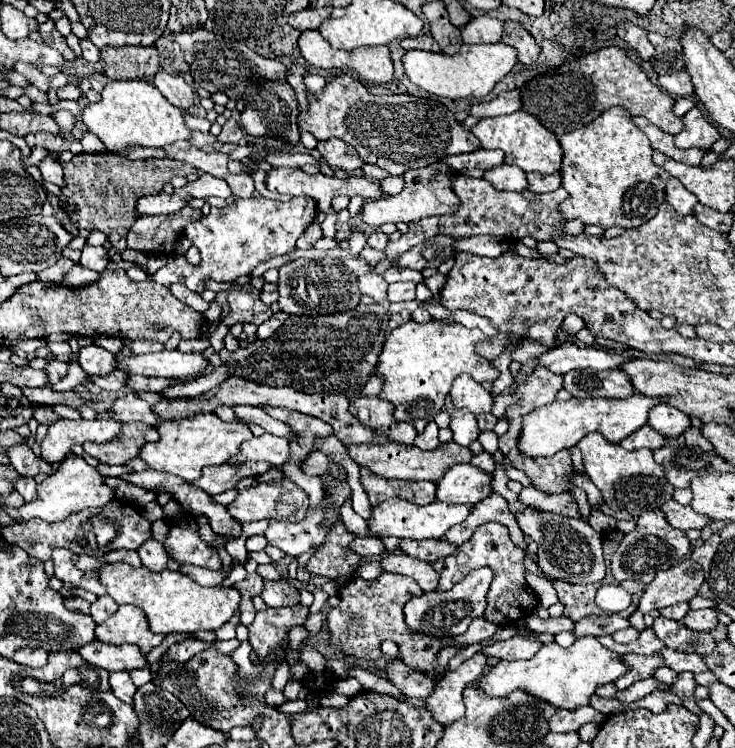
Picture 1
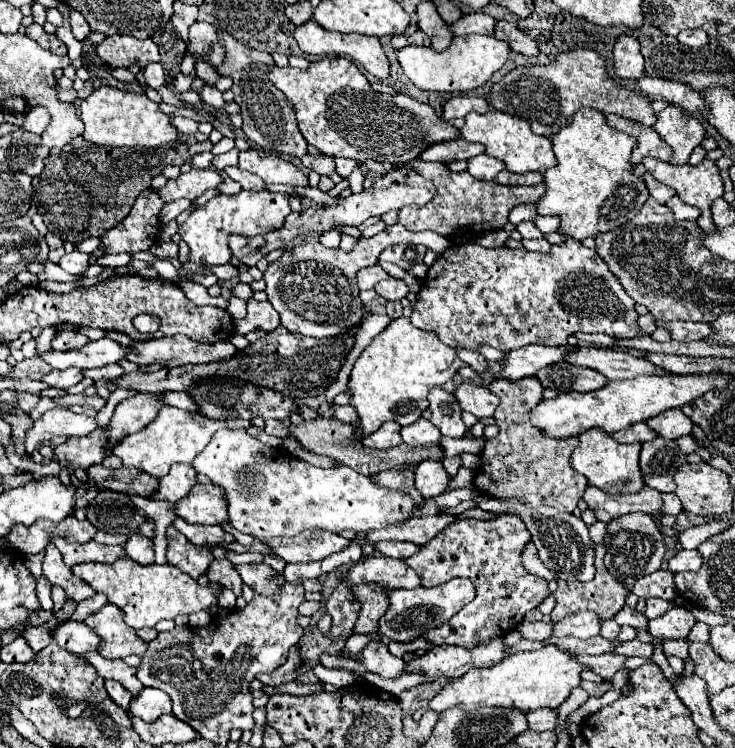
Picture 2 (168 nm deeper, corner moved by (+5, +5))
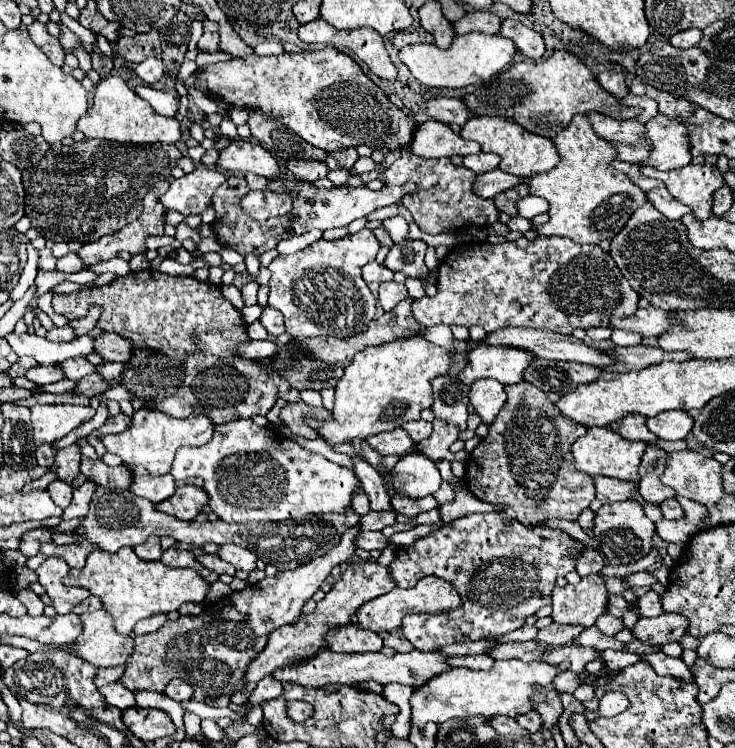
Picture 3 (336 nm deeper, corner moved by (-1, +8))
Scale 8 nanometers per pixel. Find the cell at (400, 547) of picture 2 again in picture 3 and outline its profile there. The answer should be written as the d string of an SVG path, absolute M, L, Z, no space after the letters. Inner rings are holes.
M360 532L360 536L356 536L356 548L360 550L384 550L386 546L392 546L392 542L386 540L382 532Z

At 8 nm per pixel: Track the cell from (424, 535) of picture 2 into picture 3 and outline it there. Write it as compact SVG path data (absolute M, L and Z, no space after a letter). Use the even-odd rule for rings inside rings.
M358 526L348 528L342 534L340 544L334 546L328 554L298 566L296 570L280 570L276 576L266 576L256 584L248 584L242 592L232 592L220 602L208 604L198 616L180 616L178 620L168 620L152 634L136 636L134 652L124 664L124 674L116 682L132 692L164 692L172 678L184 678L194 686L192 698L198 702L202 702L204 696L242 690L246 666L258 652L264 650L270 632L298 620L304 602L314 596L332 568L348 562L354 556L354 540L358 532Z

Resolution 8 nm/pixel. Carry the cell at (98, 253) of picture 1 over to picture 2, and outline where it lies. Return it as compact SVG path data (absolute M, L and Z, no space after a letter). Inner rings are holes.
M74 249L72 253L64 255L58 265L60 265L64 271L72 273L72 275L82 275L82 273L88 269L88 257L90 257L88 253L82 253L82 251Z

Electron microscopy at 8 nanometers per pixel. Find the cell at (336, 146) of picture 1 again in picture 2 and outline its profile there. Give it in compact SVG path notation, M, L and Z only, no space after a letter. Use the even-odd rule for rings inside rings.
M304 155L302 157L302 165L306 169L312 169L316 171L318 175L330 175L334 171L334 157L328 157L328 155Z

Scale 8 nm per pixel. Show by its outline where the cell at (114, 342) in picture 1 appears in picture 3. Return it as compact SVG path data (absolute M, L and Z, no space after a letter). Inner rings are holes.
M94 304L94 306L88 310L88 314L86 314L86 316L70 320L70 322L68 322L68 326L74 330L74 334L76 334L76 336L84 336L84 334L90 334L90 330L96 326L98 318L100 318L100 306L98 306L98 304Z

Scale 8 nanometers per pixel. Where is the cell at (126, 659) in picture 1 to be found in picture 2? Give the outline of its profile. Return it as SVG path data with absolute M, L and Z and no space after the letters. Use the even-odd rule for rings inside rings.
M66 621L66 623L60 623L54 631L54 641L74 653L74 655L84 655L84 653L90 653L90 651L96 651L98 649L98 643L102 639L98 639L98 635L94 635L84 623L78 623L78 621Z

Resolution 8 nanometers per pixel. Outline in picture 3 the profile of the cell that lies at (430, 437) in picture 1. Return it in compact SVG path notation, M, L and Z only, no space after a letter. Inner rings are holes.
M418 420L418 422L408 422L402 426L404 430L408 430L410 438L414 442L422 442L428 434L432 434L432 424L430 422L424 422L424 420Z

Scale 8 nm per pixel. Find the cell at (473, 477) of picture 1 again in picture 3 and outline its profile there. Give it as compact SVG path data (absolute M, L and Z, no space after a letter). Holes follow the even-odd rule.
M416 452L402 456L390 472L392 494L404 494L408 498L424 498L434 494L440 484L442 478L436 464Z

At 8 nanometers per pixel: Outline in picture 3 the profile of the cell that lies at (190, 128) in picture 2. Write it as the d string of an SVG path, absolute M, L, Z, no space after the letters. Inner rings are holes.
M136 86L134 92L142 100L146 100L162 116L174 116L178 112L178 98L168 94L168 92L162 92L162 90L156 90L156 88L150 88L150 86Z

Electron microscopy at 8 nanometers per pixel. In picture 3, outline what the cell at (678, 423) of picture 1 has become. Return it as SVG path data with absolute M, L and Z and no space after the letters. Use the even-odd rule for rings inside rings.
M662 412L660 416L652 416L646 420L648 430L652 430L662 440L684 440L692 430L694 420L686 412Z

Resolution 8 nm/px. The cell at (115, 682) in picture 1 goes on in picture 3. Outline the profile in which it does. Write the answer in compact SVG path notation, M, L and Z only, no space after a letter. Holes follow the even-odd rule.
M108 684L108 686L102 686L98 690L102 696L104 696L104 702L110 704L110 706L116 706L120 710L124 708L130 708L130 706L136 706L136 700L134 700L134 694L130 690L126 690L122 684Z

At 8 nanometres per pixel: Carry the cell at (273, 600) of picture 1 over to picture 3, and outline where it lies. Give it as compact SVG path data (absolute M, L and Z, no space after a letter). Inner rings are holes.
M224 544L224 546L218 548L216 554L218 554L224 562L232 564L232 566L238 568L238 570L250 572L250 570L256 568L256 554L250 552L250 550L246 550L246 548L242 548L242 546L236 546L236 544Z

